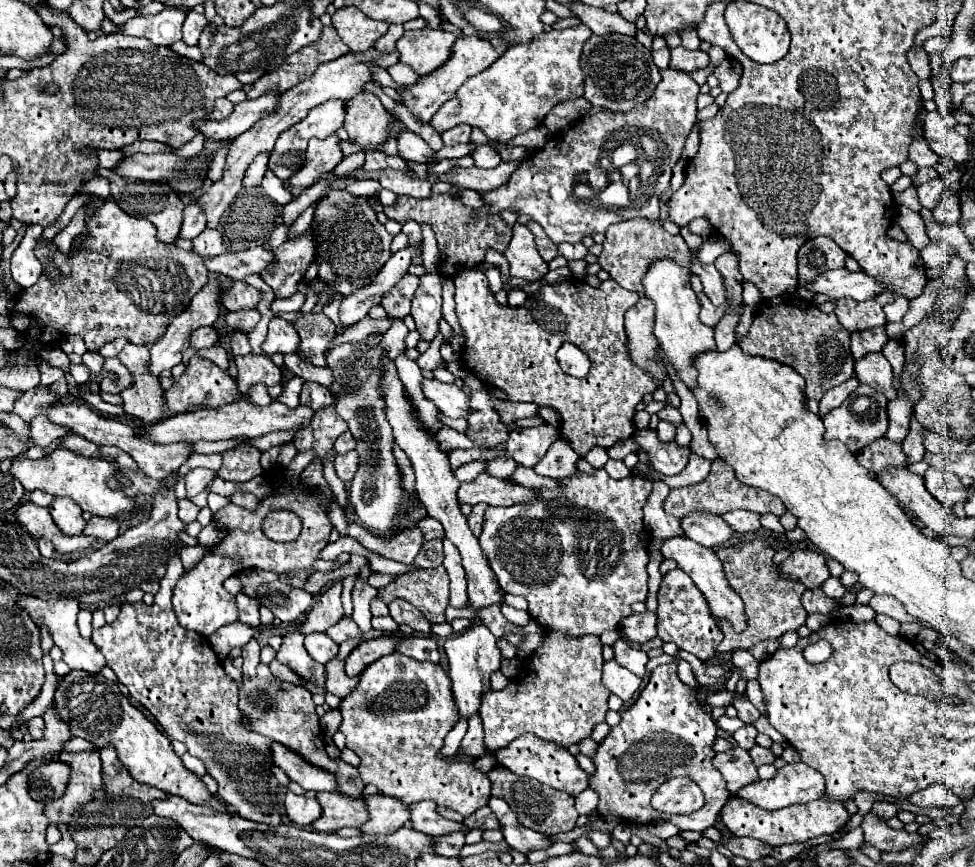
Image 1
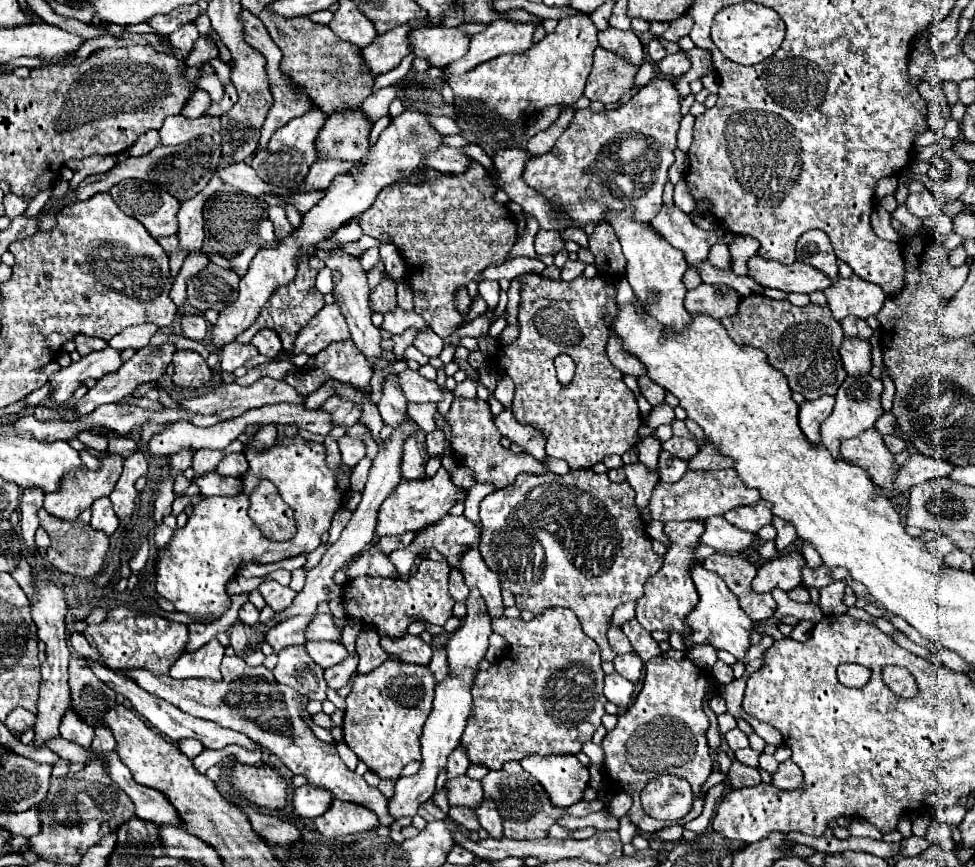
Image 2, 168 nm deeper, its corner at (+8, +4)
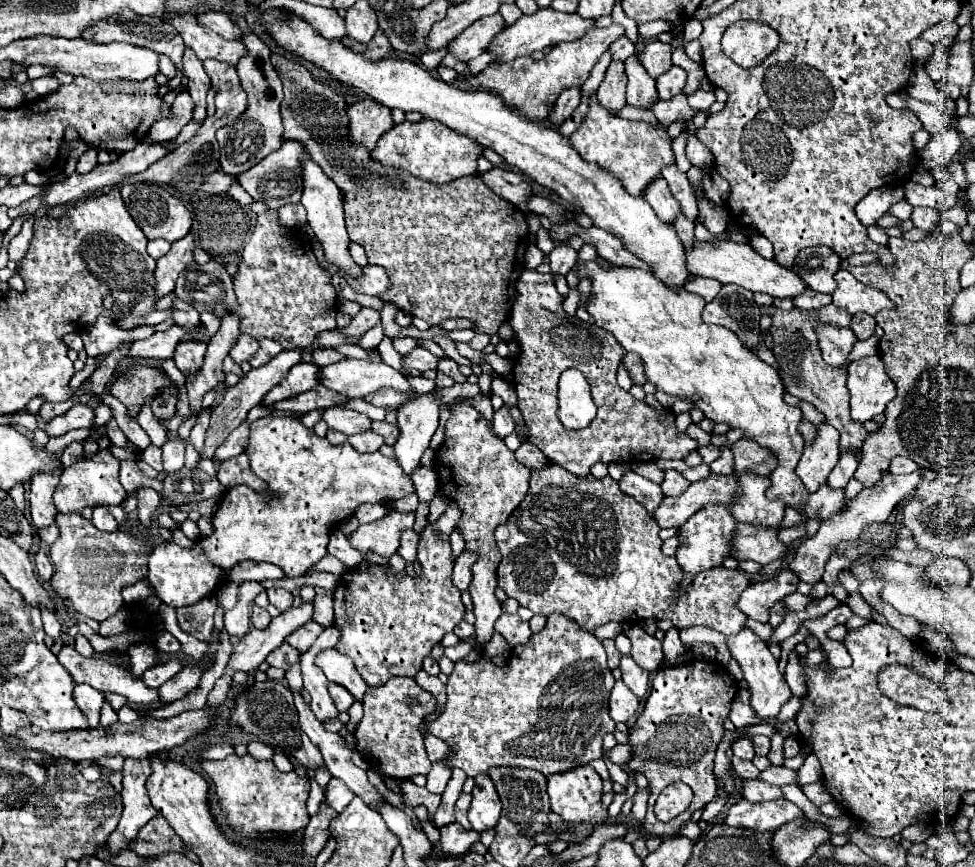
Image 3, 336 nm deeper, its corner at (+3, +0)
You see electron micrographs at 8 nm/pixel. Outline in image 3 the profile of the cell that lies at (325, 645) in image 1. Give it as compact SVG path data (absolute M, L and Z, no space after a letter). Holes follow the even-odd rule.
M327 648L327 650L321 650L317 654L315 664L325 672L329 682L337 682L337 684L345 686L355 696L355 700L363 698L363 694L367 690L367 684L357 674L357 670L353 666L353 660L349 656L341 654L335 648Z

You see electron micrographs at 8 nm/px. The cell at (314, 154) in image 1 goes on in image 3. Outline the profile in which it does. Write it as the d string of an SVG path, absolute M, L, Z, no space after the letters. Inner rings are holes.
M373 98L359 100L349 106L349 136L351 146L363 146L369 152L375 148L379 136L393 126L393 118L387 106L381 106Z

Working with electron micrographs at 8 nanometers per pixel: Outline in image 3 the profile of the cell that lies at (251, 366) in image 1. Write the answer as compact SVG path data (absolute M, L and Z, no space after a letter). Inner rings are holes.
M241 334L241 338L237 340L237 344L231 350L231 358L233 358L233 362L243 364L243 362L249 362L253 358L253 354L257 354L257 350L259 350L259 342L255 338L251 338L249 334Z

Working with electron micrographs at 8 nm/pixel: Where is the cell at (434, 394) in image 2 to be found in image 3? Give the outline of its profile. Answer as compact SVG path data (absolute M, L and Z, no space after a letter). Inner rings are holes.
M343 358L341 362L321 368L321 384L351 398L363 398L379 388L393 388L403 394L415 394L407 378L387 364Z

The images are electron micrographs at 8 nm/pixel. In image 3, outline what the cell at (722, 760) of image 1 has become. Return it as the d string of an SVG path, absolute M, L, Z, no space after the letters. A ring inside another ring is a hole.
M751 778L751 780L743 780L741 784L741 794L743 798L751 800L751 802L761 802L761 800L773 800L773 798L781 798L781 788L773 786L765 780L759 778Z

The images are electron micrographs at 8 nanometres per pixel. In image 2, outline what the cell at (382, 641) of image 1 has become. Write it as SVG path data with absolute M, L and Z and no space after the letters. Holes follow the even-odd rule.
M348 656L342 664L336 664L328 670L324 670L324 678L326 678L328 688L332 688L332 690L344 688L348 684L352 672L356 670L356 666L358 666L358 656Z

